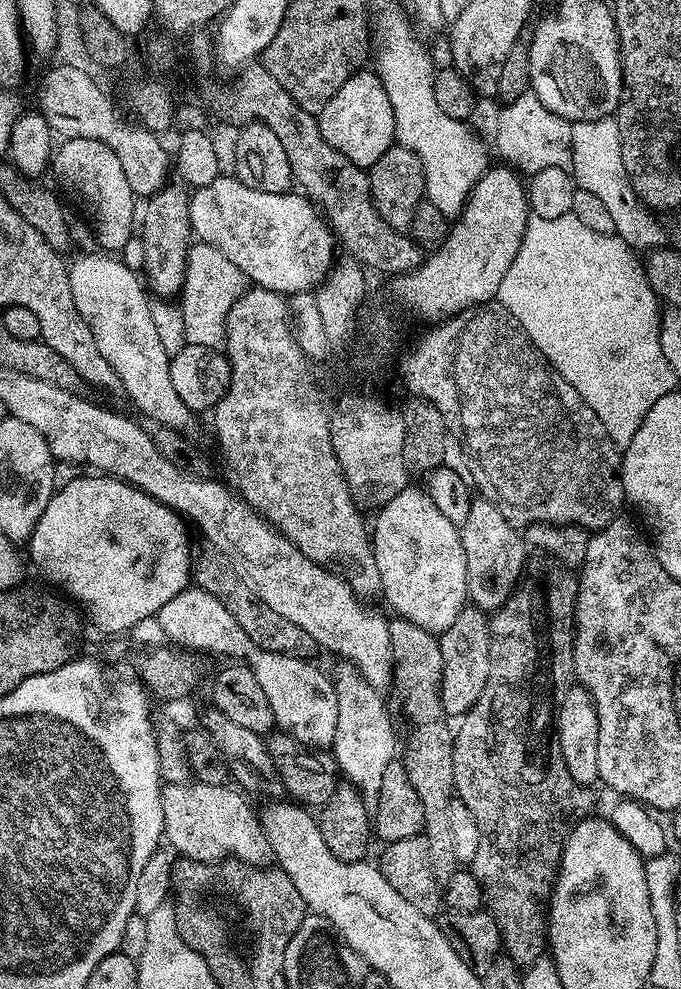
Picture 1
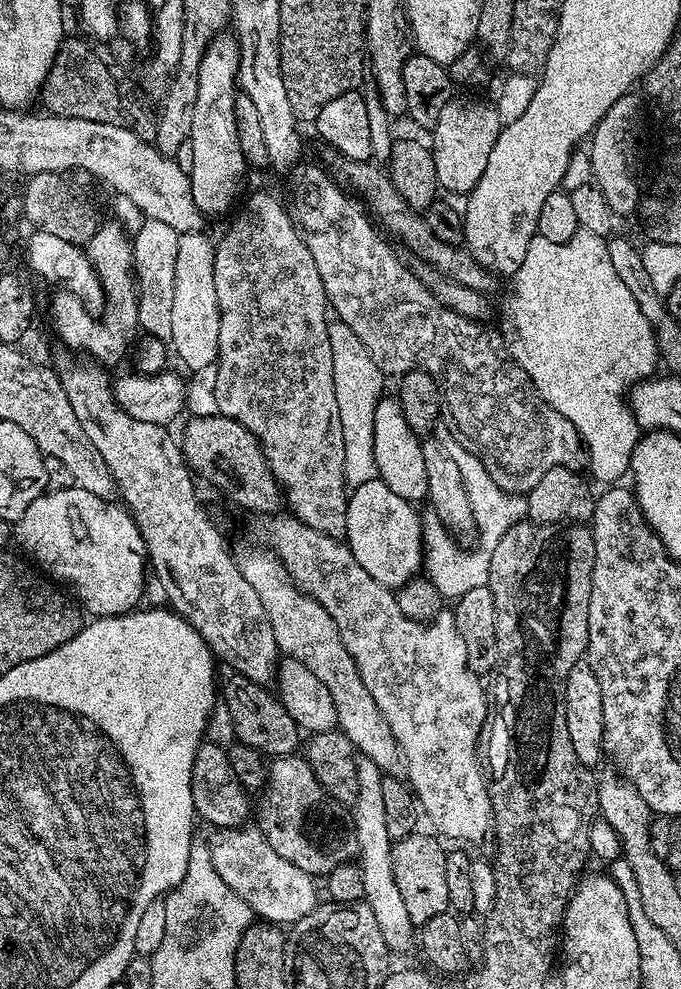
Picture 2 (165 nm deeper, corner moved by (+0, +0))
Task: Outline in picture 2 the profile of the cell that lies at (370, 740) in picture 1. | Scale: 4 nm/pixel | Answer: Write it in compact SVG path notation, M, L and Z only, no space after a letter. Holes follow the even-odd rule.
M363 756L357 759L358 766L358 798L351 805L352 821L358 837L358 867L363 878L365 903L374 911L374 918L382 929L389 951L406 952L413 948L416 938L416 926L410 922L410 916L403 904L402 894L394 879L392 862L393 840L390 839L386 827L386 810L383 808L382 780L384 774L370 759Z

